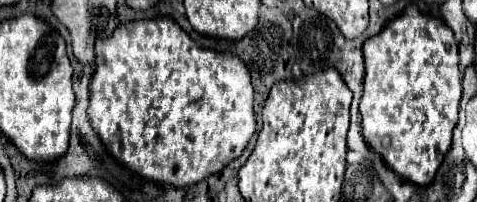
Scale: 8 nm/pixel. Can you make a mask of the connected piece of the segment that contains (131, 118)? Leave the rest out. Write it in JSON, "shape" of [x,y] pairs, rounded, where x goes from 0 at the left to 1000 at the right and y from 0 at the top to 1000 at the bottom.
{"shape":[[[331,79],[317,94],[279,99],[262,109],[245,134],[245,149],[199,208],[199,366],[191,396],[191,505],[182,535],[182,574],[191,624],[199,634],[203,673],[212,683],[212,703],[220,713],[220,733],[249,792],[258,802],[270,842],[287,851],[291,871],[346,911],[346,921],[400,921],[421,901],[426,881],[455,861],[459,842],[468,842],[484,792],[501,782],[505,752],[514,743],[522,683],[535,653],[535,574],[530,574],[530,426],[526,426],[526,376],[522,347],[514,337],[514,317],[484,267],[451,267],[442,248],[421,248],[388,149],[379,149],[379,129],[352,79]]]}

